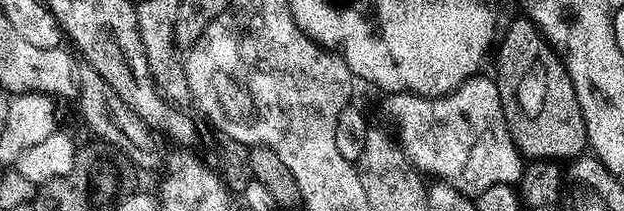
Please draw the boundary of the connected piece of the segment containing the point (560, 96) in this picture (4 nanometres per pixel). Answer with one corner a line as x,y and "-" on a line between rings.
526,16
512,18
510,24
502,31
494,54
495,71
493,71
493,77
497,84
497,92
501,96
501,108
505,112
505,120
515,141
515,147
519,149
524,159
564,160
563,158
567,158
566,160
574,160
580,157
588,149
583,109
577,100
573,80
569,76
562,58
551,47
547,37
539,31
539,27

